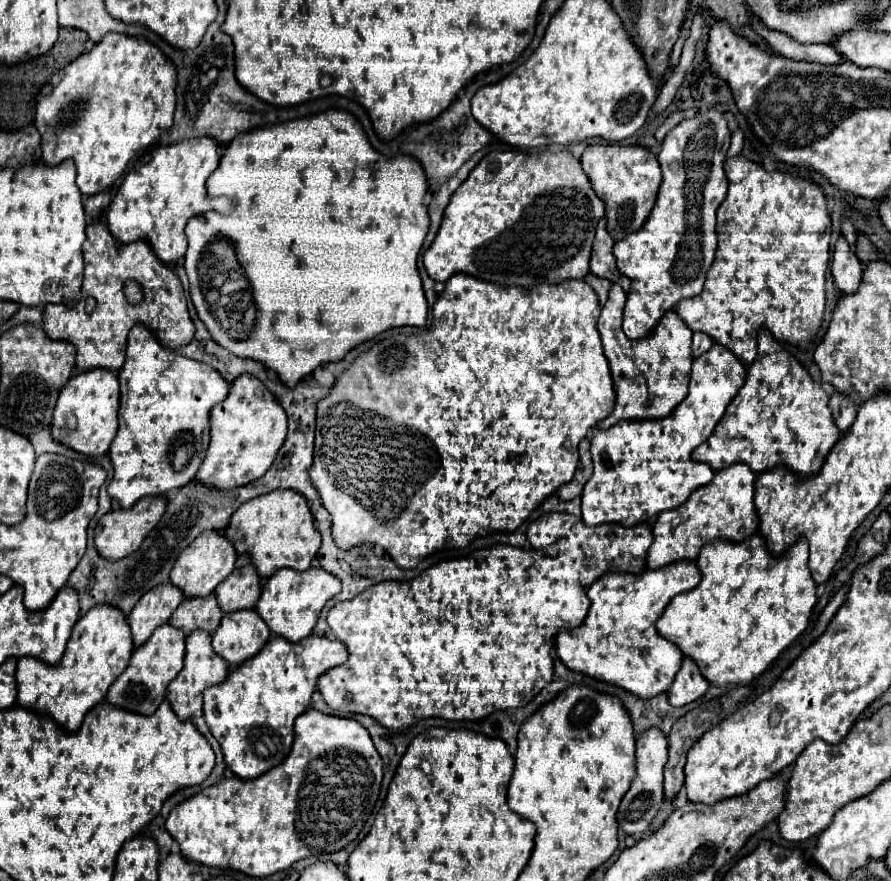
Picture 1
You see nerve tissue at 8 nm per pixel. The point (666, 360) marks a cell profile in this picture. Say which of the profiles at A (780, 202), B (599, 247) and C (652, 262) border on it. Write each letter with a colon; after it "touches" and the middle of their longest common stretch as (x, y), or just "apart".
A: touches (683, 320)
B: touches (620, 286)
C: touches (643, 336)

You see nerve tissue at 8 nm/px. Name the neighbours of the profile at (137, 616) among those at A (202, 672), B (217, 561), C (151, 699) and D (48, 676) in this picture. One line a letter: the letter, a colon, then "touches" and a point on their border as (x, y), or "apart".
A: apart
B: touches (177, 587)
C: touches (151, 634)
D: touches (130, 631)

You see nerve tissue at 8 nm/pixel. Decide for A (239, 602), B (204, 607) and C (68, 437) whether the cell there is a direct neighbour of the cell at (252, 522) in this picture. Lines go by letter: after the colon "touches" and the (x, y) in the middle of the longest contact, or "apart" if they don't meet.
A: touches (256, 571)
B: apart
C: apart

